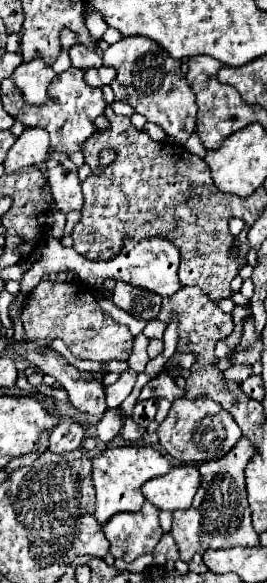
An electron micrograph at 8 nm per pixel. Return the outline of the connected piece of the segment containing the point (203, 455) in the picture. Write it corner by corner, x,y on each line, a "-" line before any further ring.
198,396
194,400
188,398
178,398
172,402
172,408
166,416
166,420
158,426
158,438
160,446
166,450
166,454
178,462
188,462
188,464
198,464
214,458
222,458
234,442
242,436
238,424
234,418
212,398

